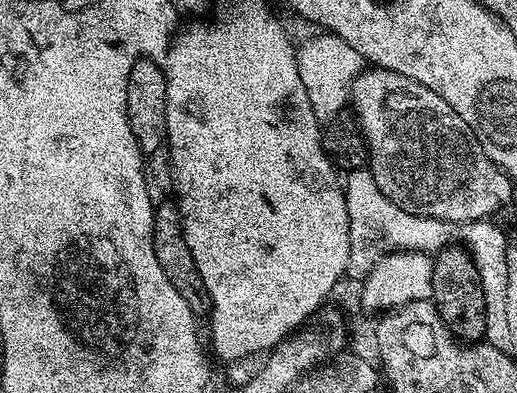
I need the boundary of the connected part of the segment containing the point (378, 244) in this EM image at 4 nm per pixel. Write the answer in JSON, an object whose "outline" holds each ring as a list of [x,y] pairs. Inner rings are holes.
{"outline":[[[367,168],[354,169],[347,174],[342,188],[346,199],[346,211],[350,219],[350,255],[348,256],[347,276],[353,277],[356,283],[364,278],[385,253],[415,251],[435,255],[449,244],[453,226],[446,221],[416,217],[402,207],[398,207],[374,183]],[[348,177],[348,181],[347,181]]]}

